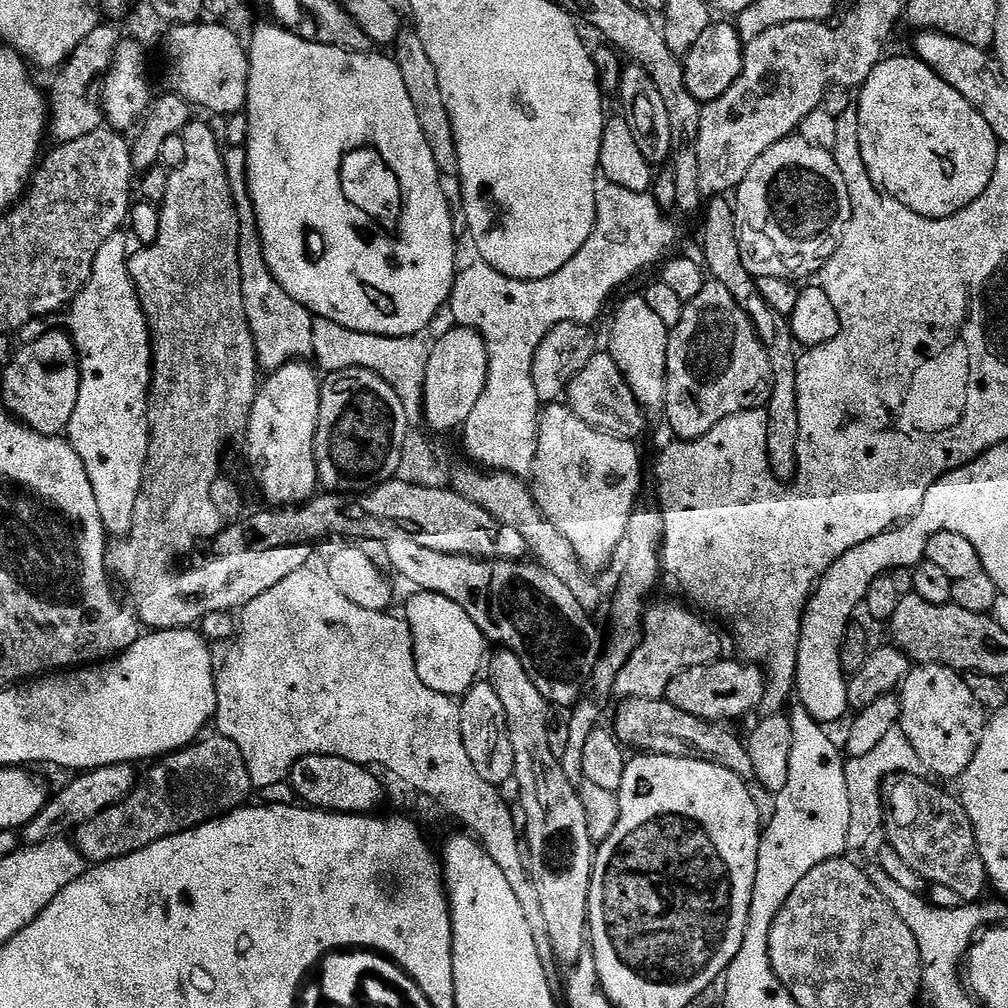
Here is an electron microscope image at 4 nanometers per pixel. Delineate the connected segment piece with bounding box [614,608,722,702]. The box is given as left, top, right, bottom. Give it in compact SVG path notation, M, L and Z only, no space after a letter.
M668 608L665 612L656 612L647 617L646 623L642 628L642 639L640 644L636 647L636 653L628 659L628 662L624 669L620 672L618 678L616 679L616 683L614 685L615 695L620 696L628 696L624 698L631 698L636 702L651 702L654 700L659 700L661 697L667 693L668 689L672 687L673 680L676 677L682 675L688 668L697 668L698 666L702 666L703 664L715 664L717 660L721 659L722 652L720 652L720 636L715 632L714 629L710 628L708 625L703 624L702 621L698 620L692 613L686 612L680 608Z

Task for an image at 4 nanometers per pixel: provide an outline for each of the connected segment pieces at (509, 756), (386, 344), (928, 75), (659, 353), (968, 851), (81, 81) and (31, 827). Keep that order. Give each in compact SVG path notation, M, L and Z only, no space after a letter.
M477 682L472 685L471 692L459 701L460 725L462 726L462 742L466 742L466 754L470 754L470 762L474 762L474 770L482 774L486 782L503 786L516 774L514 762L514 746L510 746L510 730L506 722L506 710L502 706L498 694L491 682Z
M322 316L312 321L311 355L316 356L315 363L321 369L324 367L325 373L343 368L372 368L391 382L398 398L402 398L402 406L406 406L406 414L416 418L424 407L424 379L430 351L429 341L424 341L424 338L420 334L383 336L377 332L359 332L357 328L347 328L336 320Z
M909 54L909 56L890 56L881 59L879 66L871 72L859 89L859 92L861 92L858 127L860 130L860 149L864 152L864 163L868 165L880 187L889 196L894 197L898 202L902 202L910 210L914 210L914 214L922 214L931 220L958 214L966 206L970 206L970 202L977 200L986 190L986 186L990 186L990 182L994 178L998 154L1002 151L1002 145L997 140L994 130L990 130L990 126L986 126L986 118L982 118L982 114L974 106L970 106L970 102L966 102L966 98L962 98L962 94L958 94L958 90L954 90L954 86L942 82L942 78L938 78L938 74L934 74L934 70L930 70L930 66L926 66L912 54Z
M647 295L628 296L620 304L612 320L612 357L618 362L628 384L634 390L636 400L649 413L663 413L666 398L666 354L670 330L652 309Z
M901 775L899 778L893 779L891 783L887 785L886 791L884 792L883 826L883 831L886 833L886 836L888 832L887 843L902 858L902 862L906 862L906 866L910 866L912 869L914 869L917 872L917 874L919 874L921 878L923 878L924 881L926 881L929 885L946 887L947 890L952 890L954 894L958 894L958 898L964 904L975 904L979 901L983 901L986 896L986 894L984 894L984 891L989 891L990 883L988 879L986 866L984 866L982 862L982 855L979 854L978 842L975 841L974 826L971 825L970 818L967 817L966 810L963 808L961 801L957 799L955 795L953 795L954 797L952 797L950 793L943 792L943 790L940 789L938 785L931 784L931 782L936 783L933 782L931 779L928 779L929 781L924 779L925 777L923 775Z
M107 22L97 24L86 38L74 50L74 54L55 73L56 81L50 92L50 136L56 144L74 142L74 138L82 138L85 134L94 134L94 130L105 127L104 114L104 80L112 68L116 58L116 48L120 45L122 33L111 28Z
M115 764L105 768L81 771L77 775L80 776L77 780L70 781L57 796L55 793L46 807L22 829L23 843L31 846L67 837L77 832L82 826L86 826L86 822L98 818L98 814L122 803L137 786L138 772L136 776L136 770L131 764Z

